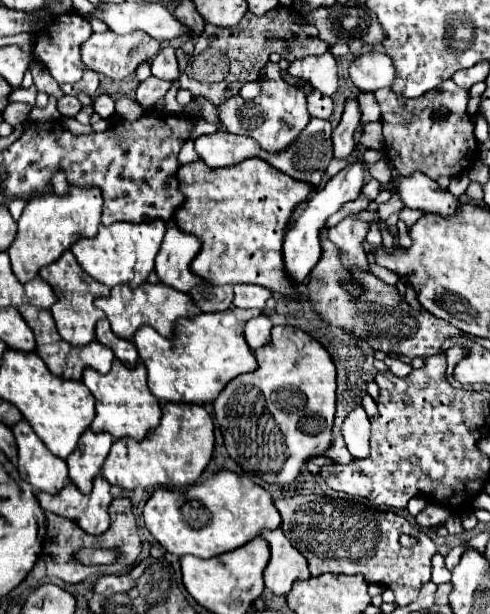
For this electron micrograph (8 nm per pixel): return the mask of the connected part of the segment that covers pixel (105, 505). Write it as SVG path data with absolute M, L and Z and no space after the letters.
M97 477L91 495L83 495L73 483L69 483L67 487L63 487L63 491L59 491L59 495L39 493L37 499L43 511L77 523L89 535L101 535L109 529L109 489L111 485L103 477Z

